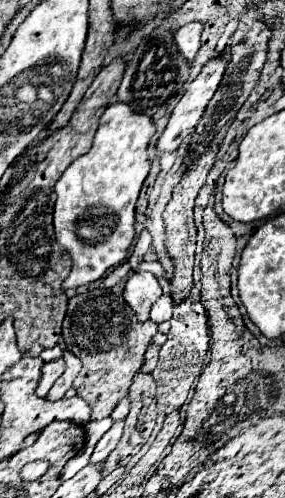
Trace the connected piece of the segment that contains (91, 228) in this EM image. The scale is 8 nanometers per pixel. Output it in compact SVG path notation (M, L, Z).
M125 102L111 104L101 116L91 150L75 160L55 184L55 238L73 260L63 290L103 278L129 256L135 238L135 202L149 174L147 146L153 134L155 124L147 114L133 112Z

